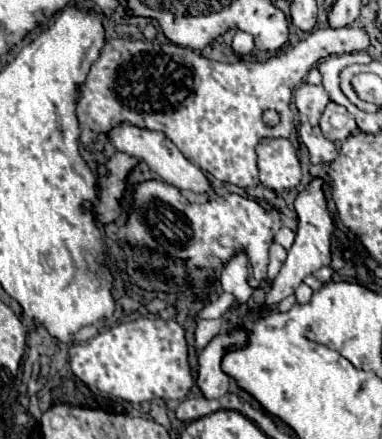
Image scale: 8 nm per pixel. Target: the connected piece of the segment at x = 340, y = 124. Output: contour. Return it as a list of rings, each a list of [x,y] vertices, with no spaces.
[[[329,103],[323,117],[321,117],[321,131],[327,139],[331,141],[343,141],[347,139],[351,133],[357,133],[357,125],[353,115],[335,103]]]

